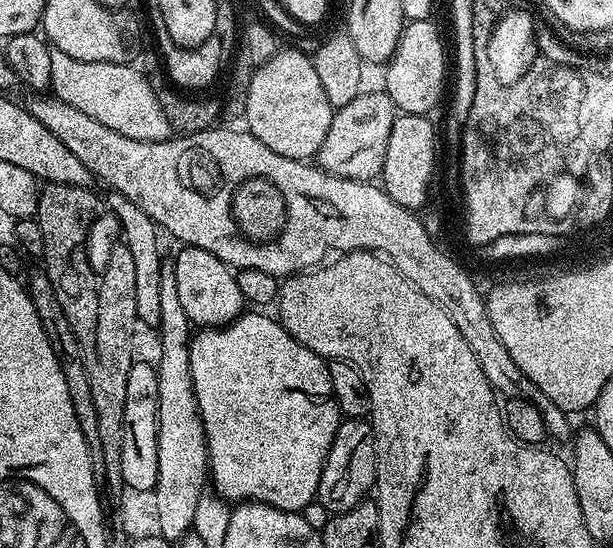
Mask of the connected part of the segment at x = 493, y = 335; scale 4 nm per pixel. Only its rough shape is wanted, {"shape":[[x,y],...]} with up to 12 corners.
{"shape":[[25,106],[180,244],[290,277],[374,251],[461,329],[553,440],[484,292],[382,186],[250,131],[137,141]]}

